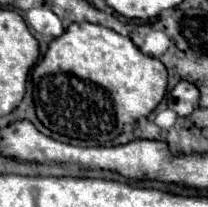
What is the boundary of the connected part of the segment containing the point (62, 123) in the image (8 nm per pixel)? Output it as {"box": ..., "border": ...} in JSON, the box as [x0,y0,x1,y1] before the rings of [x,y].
{"box":[32,24,168,144],"border":[[[70,24],[62,36],[58,36],[44,58],[32,70],[34,84],[34,104],[40,122],[56,134],[78,140],[94,140],[100,144],[112,142],[124,128],[124,124],[134,124],[138,118],[148,116],[160,100],[166,96],[168,72],[166,66],[152,56],[140,52],[128,36],[100,26],[100,24]]]}

